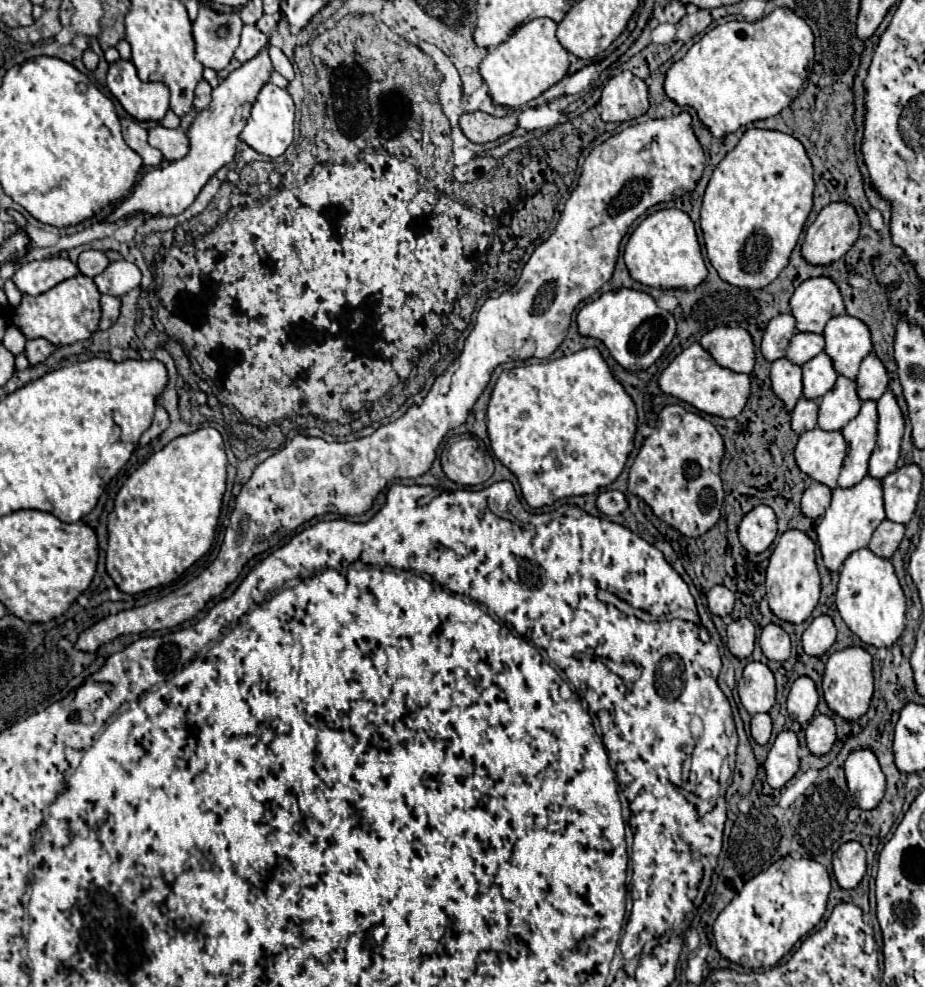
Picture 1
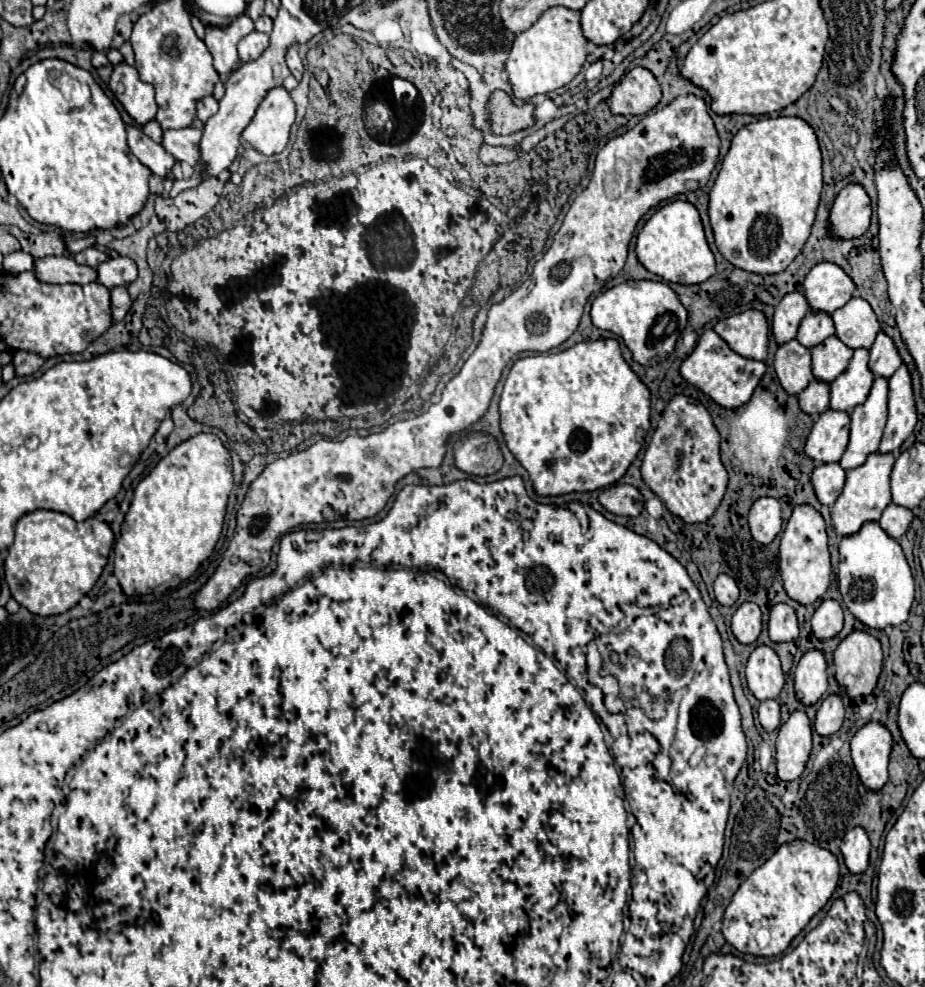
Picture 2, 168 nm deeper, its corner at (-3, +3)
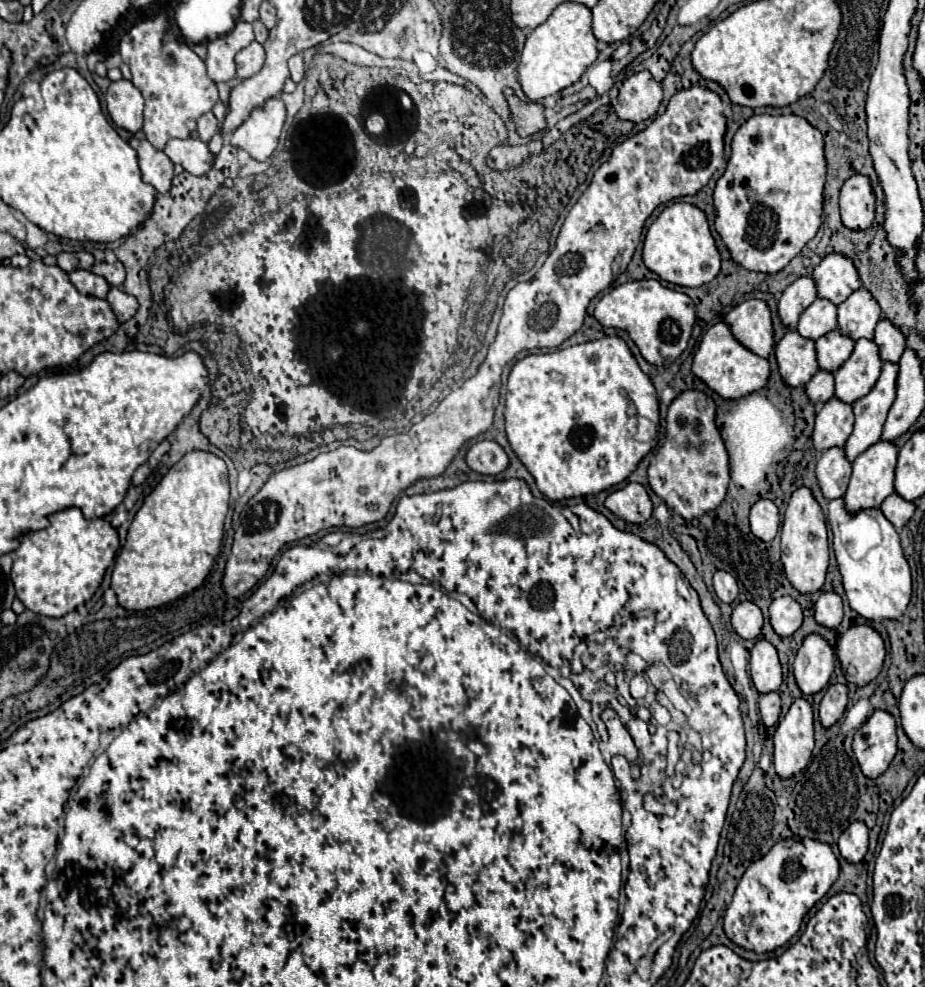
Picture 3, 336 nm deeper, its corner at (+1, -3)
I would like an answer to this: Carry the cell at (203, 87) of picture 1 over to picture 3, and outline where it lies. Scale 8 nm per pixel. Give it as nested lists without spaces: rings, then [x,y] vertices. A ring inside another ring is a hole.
[[[206,112],[198,118],[198,134],[202,142],[208,142],[216,130],[218,130],[218,120],[212,112]]]

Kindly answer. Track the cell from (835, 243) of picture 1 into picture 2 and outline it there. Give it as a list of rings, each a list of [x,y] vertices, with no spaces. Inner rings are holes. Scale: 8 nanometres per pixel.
[[[848,184],[840,190],[830,210],[830,230],[840,238],[862,236],[870,226],[872,206],[860,184]]]

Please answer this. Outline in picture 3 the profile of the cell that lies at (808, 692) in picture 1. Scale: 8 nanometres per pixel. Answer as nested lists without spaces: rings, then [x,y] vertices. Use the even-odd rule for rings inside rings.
[[[810,634],[804,638],[796,660],[794,660],[794,678],[804,698],[826,688],[834,672],[834,652],[824,638]]]

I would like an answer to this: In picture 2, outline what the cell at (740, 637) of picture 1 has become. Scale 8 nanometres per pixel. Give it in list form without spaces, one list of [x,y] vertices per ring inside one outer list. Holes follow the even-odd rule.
[[[744,602],[732,616],[732,632],[742,644],[756,642],[756,638],[762,632],[762,612],[758,604],[754,602]]]

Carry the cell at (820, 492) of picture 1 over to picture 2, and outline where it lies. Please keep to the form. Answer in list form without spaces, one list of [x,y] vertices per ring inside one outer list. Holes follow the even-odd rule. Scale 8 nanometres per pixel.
[[[838,462],[816,466],[812,474],[812,484],[814,484],[818,500],[822,504],[832,506],[842,492],[844,480],[846,480],[846,470]]]

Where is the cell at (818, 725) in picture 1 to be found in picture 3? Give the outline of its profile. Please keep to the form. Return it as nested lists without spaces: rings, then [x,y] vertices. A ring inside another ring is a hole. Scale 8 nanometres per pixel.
[[[832,684],[826,690],[826,694],[824,694],[822,702],[820,702],[820,708],[818,708],[820,724],[824,728],[834,726],[842,718],[844,710],[846,710],[846,702],[848,702],[848,688],[844,684]]]

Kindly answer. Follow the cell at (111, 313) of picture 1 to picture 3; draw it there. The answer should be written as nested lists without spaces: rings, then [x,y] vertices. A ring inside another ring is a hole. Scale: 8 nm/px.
[[[112,286],[106,300],[110,302],[110,306],[112,306],[114,314],[116,314],[118,324],[124,324],[126,320],[130,320],[136,314],[136,310],[138,310],[138,300],[134,296],[126,294],[122,288],[114,288]]]

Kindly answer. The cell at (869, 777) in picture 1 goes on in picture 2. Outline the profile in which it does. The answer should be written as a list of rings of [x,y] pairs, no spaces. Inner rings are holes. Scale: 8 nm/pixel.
[[[868,722],[852,738],[852,760],[864,784],[880,790],[888,780],[888,760],[892,752],[892,734],[880,722]]]

